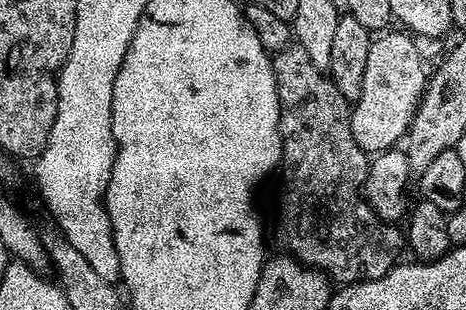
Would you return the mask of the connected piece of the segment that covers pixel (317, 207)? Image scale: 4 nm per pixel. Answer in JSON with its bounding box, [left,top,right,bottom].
[272,43,404,285]

